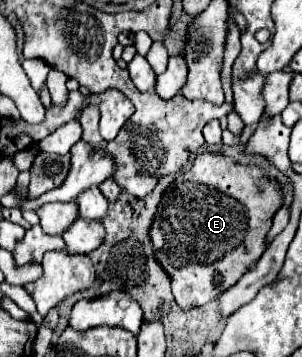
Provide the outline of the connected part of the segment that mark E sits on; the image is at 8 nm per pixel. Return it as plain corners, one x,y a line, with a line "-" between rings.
217,151
199,153
191,169
165,189
149,227
155,261
171,279
175,303
181,309
201,307
233,287
267,249
267,233
281,205
281,185
261,167
241,165

